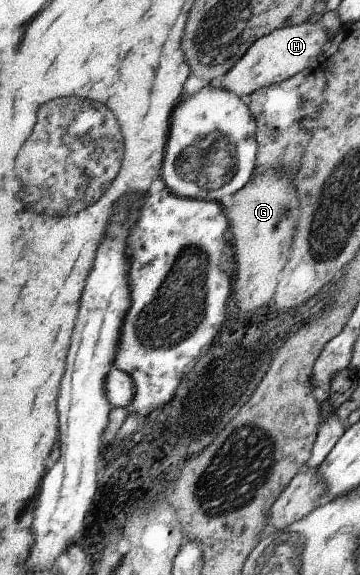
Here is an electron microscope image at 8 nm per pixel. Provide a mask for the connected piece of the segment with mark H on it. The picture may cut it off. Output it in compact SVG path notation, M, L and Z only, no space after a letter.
M317 22L281 27L258 39L244 60L241 60L241 63L238 63L225 77L219 78L215 84L250 100L255 92L284 83L312 63L320 62L320 55L330 38Z

